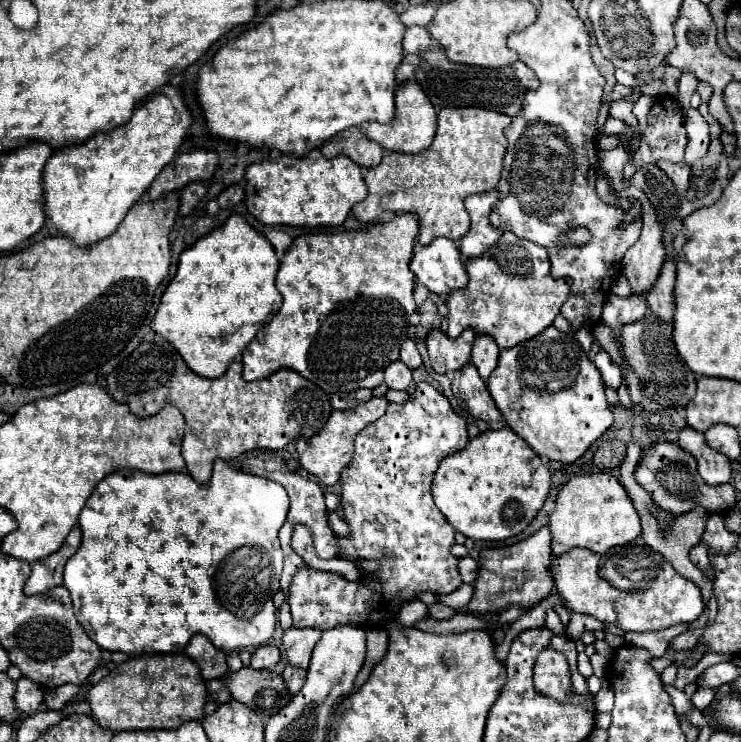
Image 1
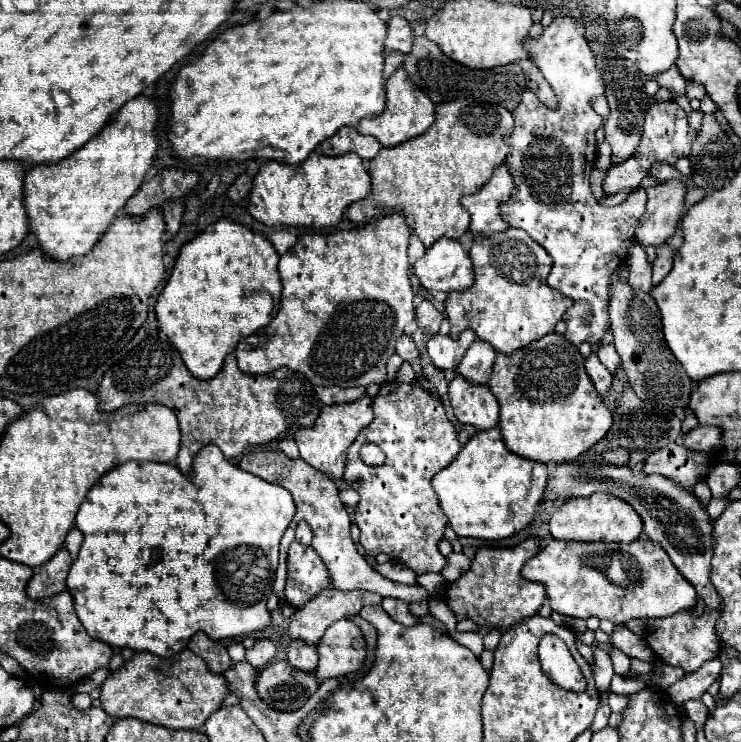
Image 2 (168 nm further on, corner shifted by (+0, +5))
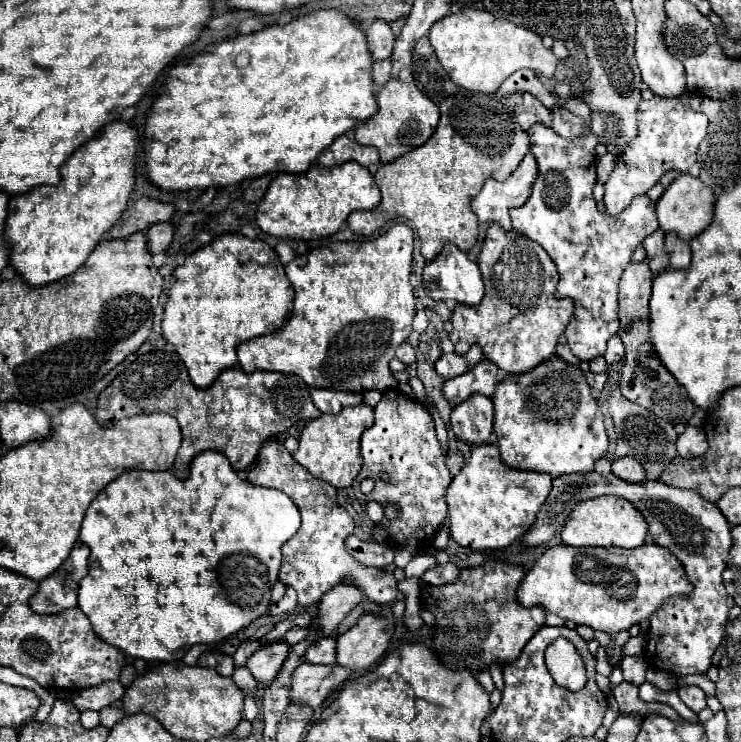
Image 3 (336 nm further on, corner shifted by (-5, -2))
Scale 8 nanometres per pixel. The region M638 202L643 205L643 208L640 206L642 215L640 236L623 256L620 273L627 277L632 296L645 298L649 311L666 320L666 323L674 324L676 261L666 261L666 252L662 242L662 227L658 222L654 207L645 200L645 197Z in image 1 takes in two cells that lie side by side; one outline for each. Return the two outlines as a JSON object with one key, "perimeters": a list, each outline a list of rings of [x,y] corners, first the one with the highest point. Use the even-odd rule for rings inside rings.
{"perimeters":[[[[640,199],[642,228],[640,236],[623,256],[620,273],[627,277],[632,296],[645,298],[650,292],[656,278],[659,278],[663,263],[666,262],[666,252],[662,242],[662,227],[658,222],[654,207]]],[[[666,261],[645,299],[649,311],[659,316],[666,323],[674,324],[675,302],[674,291],[676,283],[676,261]]]]}

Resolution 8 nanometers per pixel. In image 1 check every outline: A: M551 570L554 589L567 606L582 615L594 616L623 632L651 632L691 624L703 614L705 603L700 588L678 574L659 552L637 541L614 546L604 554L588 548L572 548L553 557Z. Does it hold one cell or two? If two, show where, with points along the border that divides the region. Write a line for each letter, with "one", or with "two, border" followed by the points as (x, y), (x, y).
A: one

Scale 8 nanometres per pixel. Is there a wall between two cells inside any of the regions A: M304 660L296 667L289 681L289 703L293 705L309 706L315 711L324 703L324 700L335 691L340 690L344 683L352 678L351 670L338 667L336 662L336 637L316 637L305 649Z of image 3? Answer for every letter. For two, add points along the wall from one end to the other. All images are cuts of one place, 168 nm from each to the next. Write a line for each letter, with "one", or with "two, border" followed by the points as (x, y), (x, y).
A: two, border (305, 662), (320, 664), (334, 665)

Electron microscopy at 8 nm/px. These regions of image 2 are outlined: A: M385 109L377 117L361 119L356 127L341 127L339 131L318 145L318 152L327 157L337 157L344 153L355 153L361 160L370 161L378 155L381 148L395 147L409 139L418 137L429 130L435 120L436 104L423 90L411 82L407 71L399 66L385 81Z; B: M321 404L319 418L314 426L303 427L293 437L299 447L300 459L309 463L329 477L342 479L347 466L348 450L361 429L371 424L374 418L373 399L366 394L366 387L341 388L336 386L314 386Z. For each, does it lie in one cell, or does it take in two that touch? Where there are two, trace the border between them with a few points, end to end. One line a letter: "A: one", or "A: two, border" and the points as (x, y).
A: two, border (354, 127), (363, 134), (371, 135), (382, 147)
B: two, border (366, 394), (350, 402), (321, 405)

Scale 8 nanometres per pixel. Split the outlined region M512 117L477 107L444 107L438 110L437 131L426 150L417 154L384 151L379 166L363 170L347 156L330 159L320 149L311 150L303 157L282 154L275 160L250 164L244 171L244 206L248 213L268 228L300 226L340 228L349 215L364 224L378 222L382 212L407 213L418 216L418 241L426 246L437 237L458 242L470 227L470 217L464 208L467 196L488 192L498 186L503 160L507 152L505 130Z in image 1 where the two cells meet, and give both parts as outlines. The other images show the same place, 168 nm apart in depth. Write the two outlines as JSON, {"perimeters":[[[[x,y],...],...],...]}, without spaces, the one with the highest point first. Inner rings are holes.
{"perimeters":[[[[444,107],[438,110],[437,131],[426,150],[417,154],[384,151],[379,166],[363,170],[368,194],[365,200],[353,205],[351,215],[364,224],[378,222],[382,212],[407,213],[418,216],[418,241],[426,246],[437,237],[450,238],[458,242],[470,227],[470,217],[464,208],[467,196],[488,192],[498,186],[503,160],[507,152],[505,130],[512,117],[477,107]]],[[[320,149],[303,157],[282,154],[275,160],[250,164],[244,171],[244,206],[268,228],[300,226],[340,228],[352,213],[353,205],[368,194],[363,169],[347,156],[330,159]]]]}

